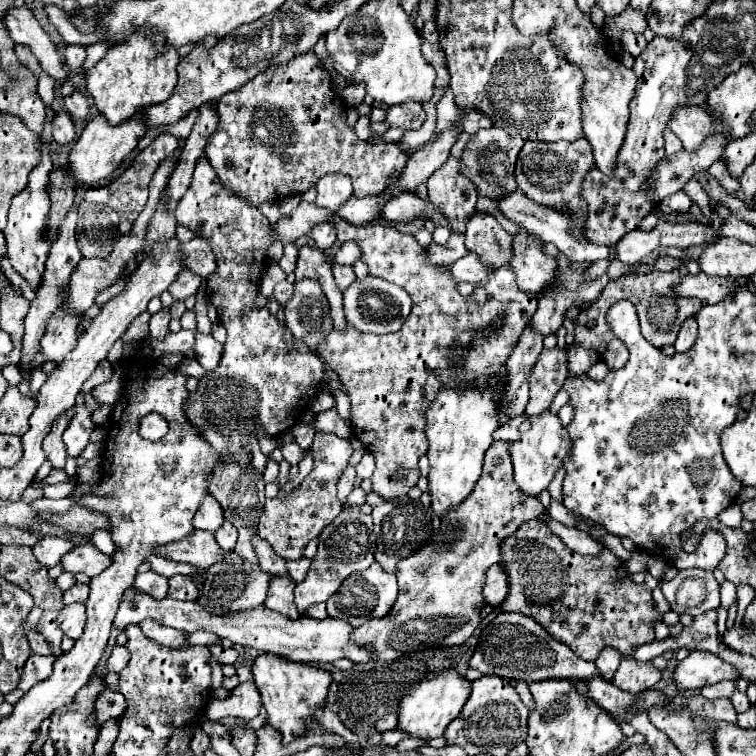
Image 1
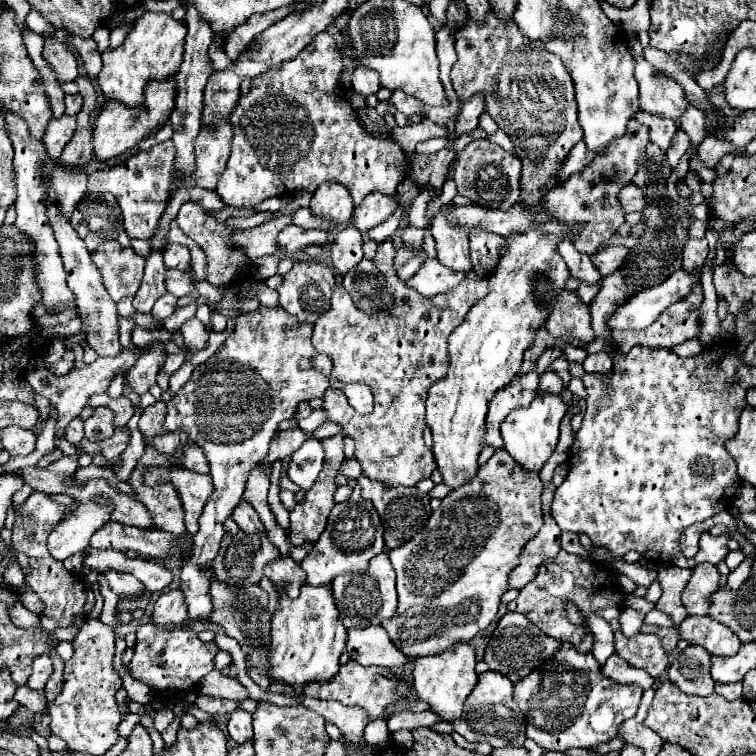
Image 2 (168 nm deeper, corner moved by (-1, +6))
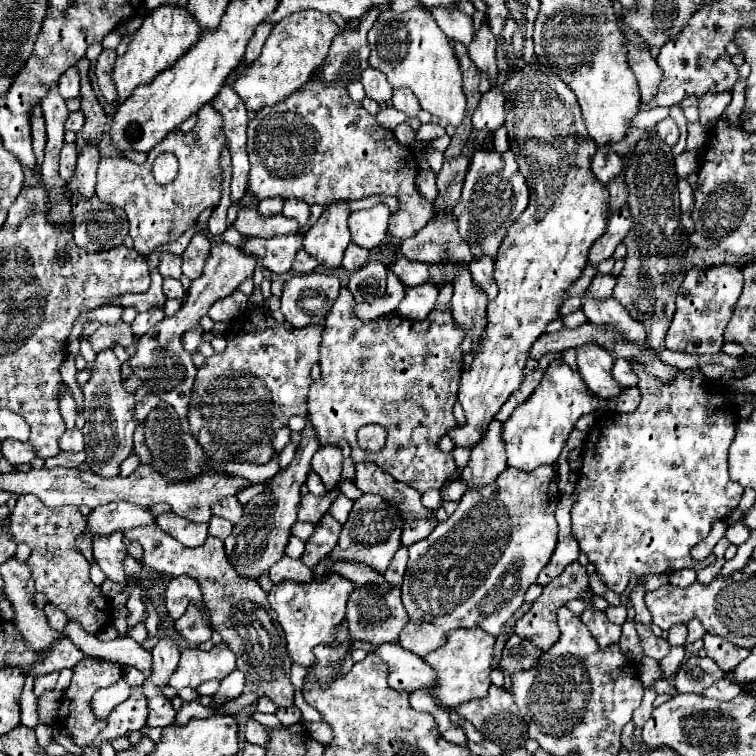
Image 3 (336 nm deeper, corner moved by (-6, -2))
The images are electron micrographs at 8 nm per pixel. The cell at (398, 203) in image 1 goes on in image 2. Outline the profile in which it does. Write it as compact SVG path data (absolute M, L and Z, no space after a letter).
M369 195L367 199L363 199L363 203L359 207L355 207L355 227L359 231L365 231L369 227L375 227L379 223L383 223L389 215L393 215L399 207L399 201L395 195Z

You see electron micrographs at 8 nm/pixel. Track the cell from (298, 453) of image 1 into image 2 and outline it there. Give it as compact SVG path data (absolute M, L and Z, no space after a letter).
M307 439L301 449L297 449L291 457L287 475L293 483L297 483L303 491L307 491L317 479L323 463L323 447L317 439Z

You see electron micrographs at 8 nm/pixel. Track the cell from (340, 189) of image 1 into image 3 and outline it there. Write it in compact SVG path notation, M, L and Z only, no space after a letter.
M336 201L326 207L318 223L304 237L304 251L326 269L338 269L342 265L342 255L350 245L348 215L346 201Z

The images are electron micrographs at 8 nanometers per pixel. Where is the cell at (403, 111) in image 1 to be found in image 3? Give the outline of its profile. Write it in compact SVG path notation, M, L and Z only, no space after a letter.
M404 87L404 89L394 89L392 93L392 107L398 111L404 111L408 117L416 117L420 113L420 103L414 97L414 93Z

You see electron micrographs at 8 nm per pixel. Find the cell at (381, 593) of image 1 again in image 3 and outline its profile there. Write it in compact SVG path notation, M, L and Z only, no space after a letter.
M374 585L356 587L350 595L350 601L348 601L346 621L348 621L350 635L356 641L368 641L374 647L382 645L382 643L394 643L398 639L400 631L404 629L404 625L408 623L408 613L402 605L400 589L384 591L382 587L374 587Z

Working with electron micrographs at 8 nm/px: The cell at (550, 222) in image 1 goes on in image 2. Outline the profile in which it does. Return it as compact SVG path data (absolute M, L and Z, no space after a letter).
M561 239L561 243L559 243L557 249L559 249L561 257L565 259L565 263L567 263L567 267L569 267L569 271L571 271L573 277L579 277L579 279L585 281L585 283L597 283L597 281L601 279L599 271L593 267L589 255L579 253L579 251L573 247L573 241Z

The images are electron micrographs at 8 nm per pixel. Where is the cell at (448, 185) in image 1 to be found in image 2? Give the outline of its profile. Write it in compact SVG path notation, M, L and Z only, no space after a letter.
M447 203L441 207L441 211L431 219L431 233L435 237L437 247L437 259L455 269L455 271L471 271L471 259L469 259L469 239L465 227L457 227L445 219L449 215L449 207L455 207L453 203Z

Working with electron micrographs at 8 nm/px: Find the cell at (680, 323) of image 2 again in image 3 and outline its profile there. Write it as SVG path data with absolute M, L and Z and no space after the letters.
M718 265L708 269L692 269L680 287L676 297L676 313L672 325L666 335L666 349L670 351L686 351L696 355L712 355L722 351L722 333L734 313L736 301L742 293L742 271L730 265Z

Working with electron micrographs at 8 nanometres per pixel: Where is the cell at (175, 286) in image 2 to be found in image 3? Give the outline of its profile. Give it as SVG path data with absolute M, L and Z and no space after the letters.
M166 277L166 279L164 279L164 295L166 295L168 299L182 299L182 297L184 297L182 283L176 281L176 279Z

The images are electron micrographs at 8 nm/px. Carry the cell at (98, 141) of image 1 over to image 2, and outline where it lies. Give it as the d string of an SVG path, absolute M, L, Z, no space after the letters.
M167 81L167 83L149 83L149 87L145 87L145 103L141 107L125 107L121 103L111 103L105 101L109 105L105 105L97 119L95 119L95 127L93 127L93 153L97 161L109 161L121 153L125 153L127 149L135 147L139 141L143 141L145 137L153 135L159 127L163 127L169 119L169 113L175 107L175 81Z

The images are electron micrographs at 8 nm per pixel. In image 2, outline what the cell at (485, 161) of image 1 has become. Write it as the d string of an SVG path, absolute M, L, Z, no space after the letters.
M477 139L477 141L471 141L457 155L455 183L457 183L457 191L469 197L471 203L477 203L489 209L509 209L519 199L519 193L521 193L521 187L519 187L521 161L513 153L507 153L499 145L491 143L489 139Z

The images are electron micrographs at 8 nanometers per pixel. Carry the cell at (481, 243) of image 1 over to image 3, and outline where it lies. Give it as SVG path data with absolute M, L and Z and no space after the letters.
M490 257L470 261L470 275L472 275L474 283L478 283L478 287L486 293L488 299L496 299L498 287L494 281L494 263Z

